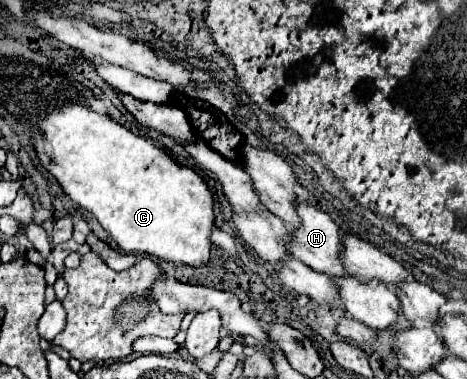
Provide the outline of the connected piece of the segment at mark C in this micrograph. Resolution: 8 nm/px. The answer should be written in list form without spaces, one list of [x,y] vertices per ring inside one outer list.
[[[65,104],[53,108],[45,118],[39,120],[41,142],[33,140],[43,168],[61,184],[61,190],[77,202],[81,208],[89,210],[105,232],[123,248],[125,252],[141,252],[161,260],[203,266],[209,262],[211,252],[211,228],[213,224],[213,196],[203,178],[187,166],[173,162],[169,154],[153,146],[147,138],[135,136],[113,118],[93,112],[81,104]]]

